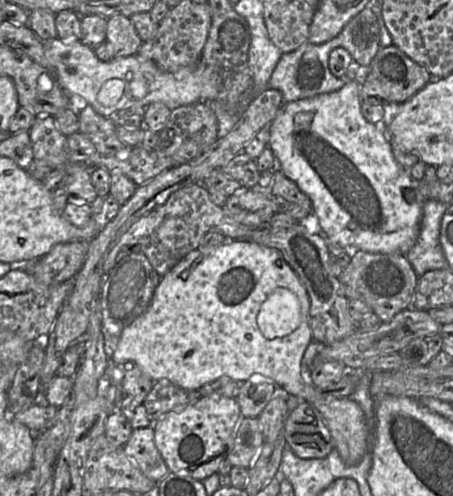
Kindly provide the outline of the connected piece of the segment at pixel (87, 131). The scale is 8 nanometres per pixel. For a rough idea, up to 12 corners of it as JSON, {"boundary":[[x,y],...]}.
{"boundary":[[86,104],[79,133],[100,155],[120,160],[133,147],[118,138],[115,117]]}

